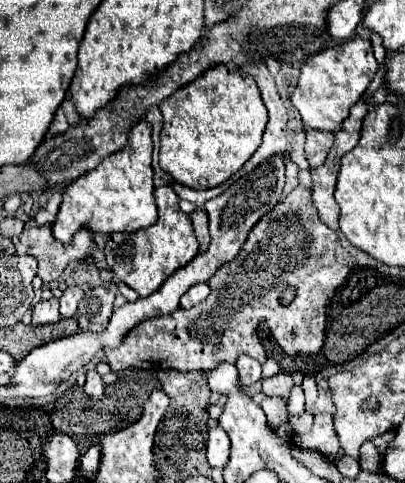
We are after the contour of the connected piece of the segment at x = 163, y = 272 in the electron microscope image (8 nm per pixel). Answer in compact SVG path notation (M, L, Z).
M161 186L155 190L159 218L153 226L147 226L141 232L131 234L111 234L105 246L105 260L113 274L133 288L141 298L153 294L161 288L161 284L181 266L189 264L199 250L199 242L193 232L191 218L181 212L179 198L171 186Z

